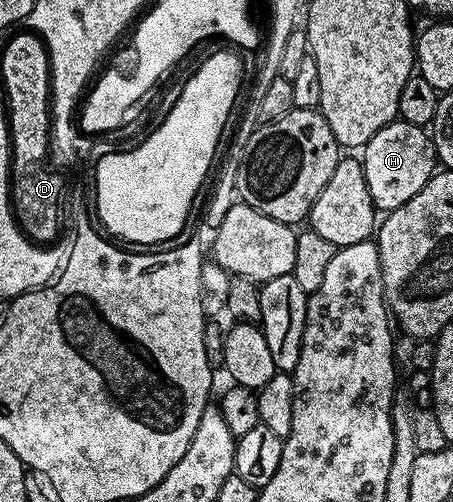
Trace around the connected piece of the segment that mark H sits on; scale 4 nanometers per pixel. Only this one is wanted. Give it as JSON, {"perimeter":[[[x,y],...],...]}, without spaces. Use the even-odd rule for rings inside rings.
{"perimeter":[[[398,118],[381,126],[381,130],[369,138],[367,145],[361,149],[361,159],[369,194],[376,209],[383,214],[405,206],[405,202],[424,188],[437,171],[435,148],[431,145],[428,129]]]}

